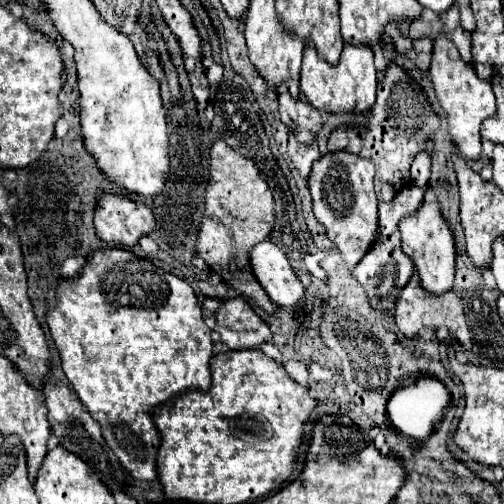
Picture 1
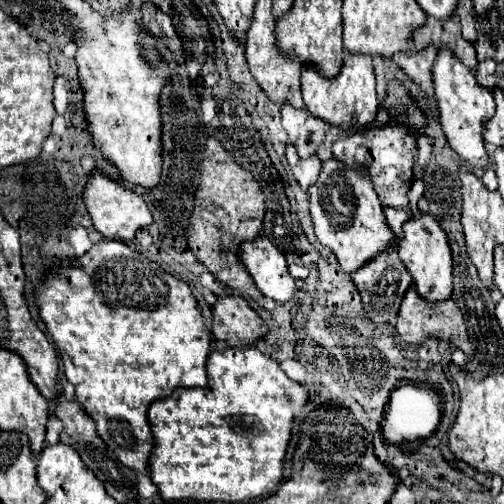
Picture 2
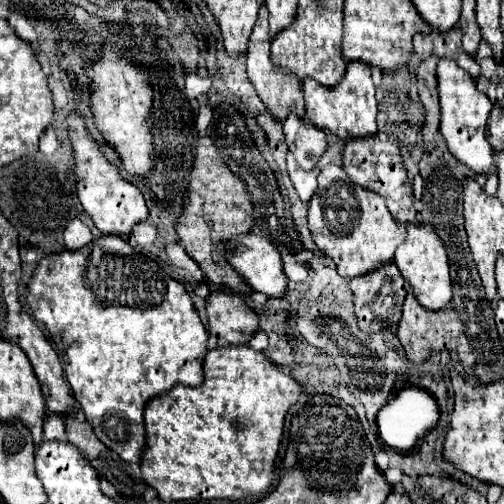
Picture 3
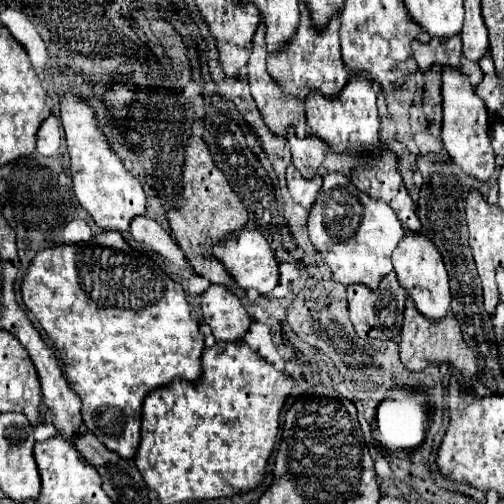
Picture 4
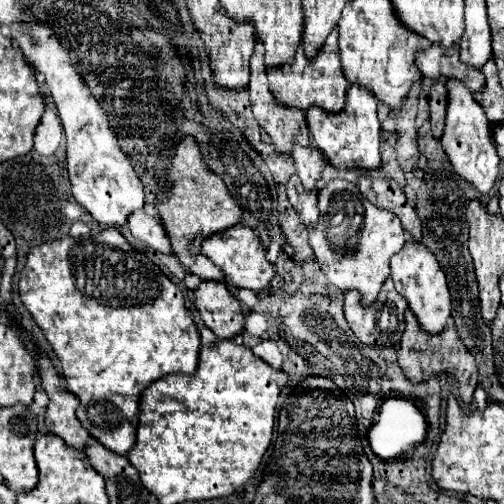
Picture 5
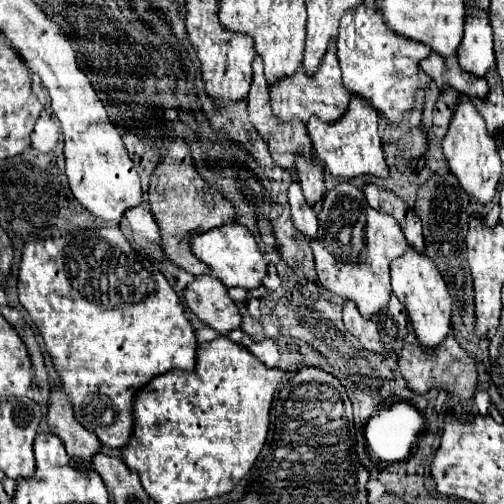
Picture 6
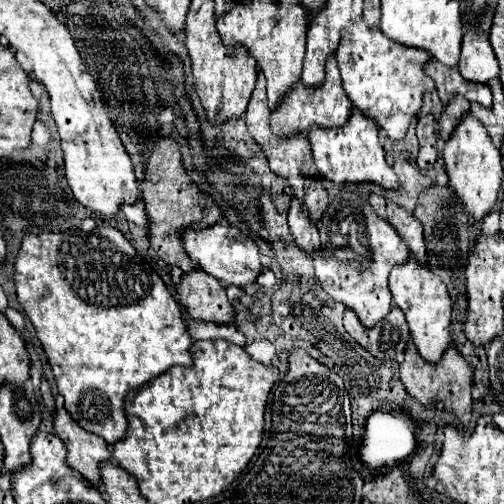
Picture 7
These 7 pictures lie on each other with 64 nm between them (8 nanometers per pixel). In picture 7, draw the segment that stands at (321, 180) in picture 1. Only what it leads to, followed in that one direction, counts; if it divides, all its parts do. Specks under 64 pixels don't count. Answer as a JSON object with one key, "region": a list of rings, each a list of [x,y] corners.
{"region":[[[342,190],[328,206],[328,212],[324,212],[324,220],[320,220],[320,240],[324,248],[312,252],[312,258],[316,278],[324,292],[346,308],[352,308],[364,326],[370,328],[380,322],[392,308],[392,294],[388,288],[390,268],[406,262],[410,256],[400,234],[388,224],[388,220],[380,220],[372,212],[366,198]]]}

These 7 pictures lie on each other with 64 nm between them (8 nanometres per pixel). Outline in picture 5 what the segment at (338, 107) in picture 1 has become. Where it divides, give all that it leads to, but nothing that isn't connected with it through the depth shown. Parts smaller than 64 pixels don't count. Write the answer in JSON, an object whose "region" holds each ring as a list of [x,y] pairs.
{"region":[[[348,88],[346,104],[340,112],[324,112],[324,108],[308,108],[306,122],[316,148],[340,168],[378,168],[380,162],[380,122],[376,114],[376,96],[364,88]]]}

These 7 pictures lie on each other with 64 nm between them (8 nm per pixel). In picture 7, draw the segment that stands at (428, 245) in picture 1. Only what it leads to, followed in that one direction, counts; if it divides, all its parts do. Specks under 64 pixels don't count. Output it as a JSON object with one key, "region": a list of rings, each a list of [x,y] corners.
{"region":[[[412,256],[404,264],[396,264],[390,272],[390,292],[392,302],[404,312],[410,338],[416,344],[420,356],[426,362],[438,362],[444,350],[452,344],[450,334],[450,316],[452,316],[452,300],[444,286],[444,282],[432,272],[428,264],[420,264],[412,260]]]}

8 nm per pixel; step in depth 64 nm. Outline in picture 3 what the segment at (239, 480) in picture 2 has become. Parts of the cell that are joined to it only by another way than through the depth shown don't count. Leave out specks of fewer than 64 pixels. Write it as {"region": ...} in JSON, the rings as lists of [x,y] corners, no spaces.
{"region":[[[222,346],[222,348],[214,348],[208,350],[206,358],[204,358],[204,384],[190,388],[190,386],[182,386],[176,384],[168,394],[160,394],[154,400],[150,400],[150,404],[146,406],[144,412],[144,422],[146,422],[146,450],[142,456],[142,474],[144,480],[158,492],[158,496],[164,502],[170,500],[180,500],[180,502],[210,500],[210,498],[228,498],[228,500],[240,500],[240,498],[248,498],[248,496],[258,496],[258,494],[266,494],[266,490],[270,490],[276,482],[276,458],[278,458],[278,450],[280,450],[280,442],[282,442],[282,430],[284,430],[284,418],[288,414],[288,410],[298,402],[302,394],[302,386],[288,374],[284,374],[272,360],[268,360],[262,352],[250,348],[250,346]]]}

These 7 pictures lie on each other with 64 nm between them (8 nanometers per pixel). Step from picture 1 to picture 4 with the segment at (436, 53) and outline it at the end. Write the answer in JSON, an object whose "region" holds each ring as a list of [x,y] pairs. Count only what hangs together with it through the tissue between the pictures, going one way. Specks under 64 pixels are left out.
{"region":[[[442,68],[442,112],[444,112],[442,142],[446,152],[466,174],[476,176],[480,180],[490,180],[490,176],[494,174],[494,158],[496,158],[488,136],[490,116],[480,96],[476,96],[472,84],[468,84],[464,72],[452,72],[452,68]]]}

